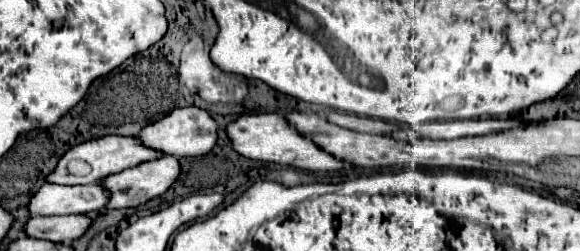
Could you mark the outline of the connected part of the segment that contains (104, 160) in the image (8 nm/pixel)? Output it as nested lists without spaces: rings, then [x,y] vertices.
[[[100,137],[100,139],[80,143],[74,149],[66,151],[64,157],[58,161],[58,169],[50,177],[46,177],[46,181],[58,183],[58,185],[98,183],[98,181],[106,179],[108,175],[120,173],[124,169],[136,167],[140,163],[146,163],[146,161],[152,161],[158,157],[162,157],[162,153],[158,153],[158,149],[142,147],[142,141],[138,141],[138,137]]]

